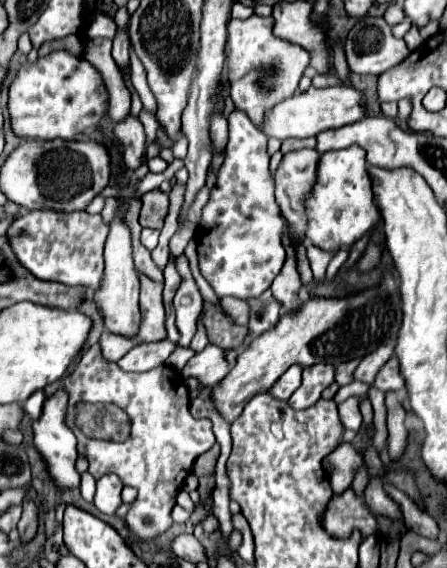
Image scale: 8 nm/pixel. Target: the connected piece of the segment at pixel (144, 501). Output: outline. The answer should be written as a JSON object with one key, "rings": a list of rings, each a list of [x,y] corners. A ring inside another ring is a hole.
{"rings":[[[92,345],[80,359],[70,377],[46,385],[46,395],[52,395],[64,387],[70,395],[68,403],[68,427],[78,439],[78,453],[88,457],[88,473],[92,477],[102,477],[106,473],[116,473],[124,485],[138,491],[136,499],[126,513],[126,523],[130,531],[142,541],[156,539],[172,527],[170,511],[176,505],[176,495],[180,493],[186,477],[192,473],[194,461],[206,453],[214,443],[212,421],[194,419],[190,415],[190,391],[184,379],[168,365],[156,367],[146,373],[126,373],[114,361],[102,357],[100,345]],[[80,403],[114,403],[118,405],[132,423],[130,437],[122,443],[88,439],[76,427],[76,409]],[[148,519],[150,523],[144,523]]]}

